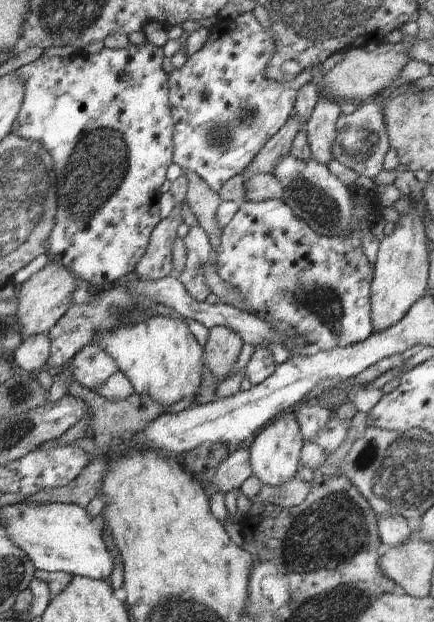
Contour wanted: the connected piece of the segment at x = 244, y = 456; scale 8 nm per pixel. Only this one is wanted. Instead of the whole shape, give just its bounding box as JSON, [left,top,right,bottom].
[204,448,253,493]

